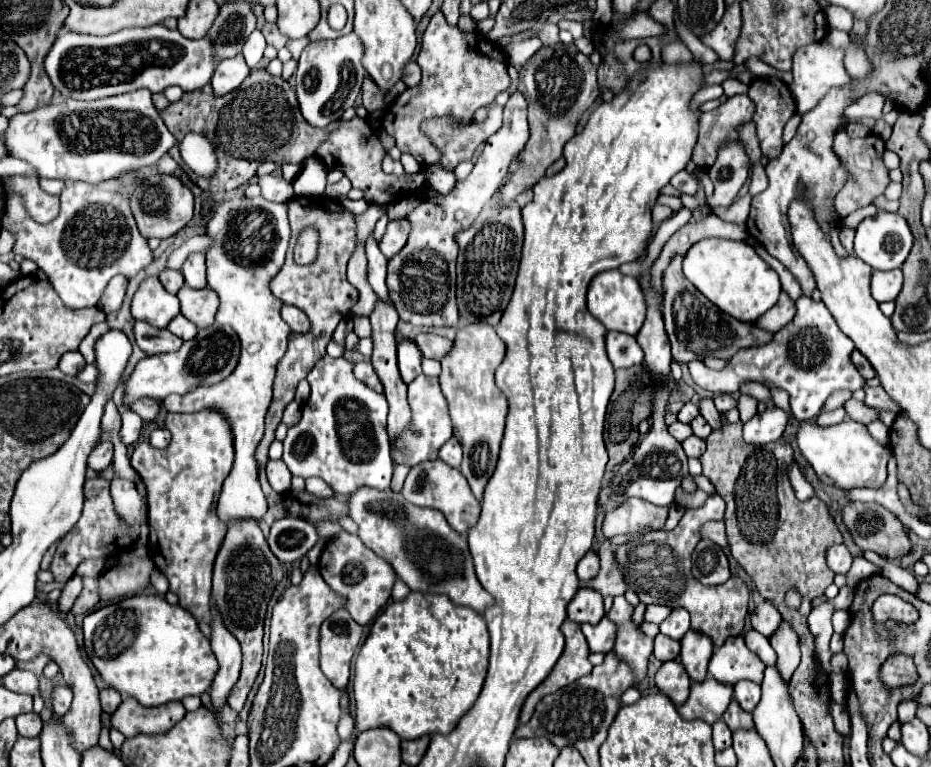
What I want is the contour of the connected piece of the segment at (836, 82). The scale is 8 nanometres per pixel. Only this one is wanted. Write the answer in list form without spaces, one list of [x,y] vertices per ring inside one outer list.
[[[827,39],[809,43],[809,45],[805,45],[795,51],[795,55],[793,55],[792,59],[793,81],[789,87],[791,87],[791,93],[793,93],[793,97],[795,97],[795,101],[797,101],[797,113],[799,113],[799,115],[805,115],[805,113],[811,111],[813,107],[817,107],[817,103],[819,103],[831,89],[851,85],[851,77],[849,77],[849,73],[845,71],[843,57],[845,57],[845,51],[833,47]]]

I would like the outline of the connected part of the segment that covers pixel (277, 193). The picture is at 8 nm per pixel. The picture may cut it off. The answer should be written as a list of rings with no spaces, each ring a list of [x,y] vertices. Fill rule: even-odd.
[[[265,175],[259,177],[259,185],[261,185],[261,195],[269,201],[275,203],[287,203],[291,197],[295,197],[293,193],[293,185],[287,183],[285,179],[277,179],[273,175]]]

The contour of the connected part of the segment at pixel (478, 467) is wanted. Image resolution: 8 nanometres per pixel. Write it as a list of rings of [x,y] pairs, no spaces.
[[[473,323],[457,331],[457,339],[447,357],[441,359],[441,391],[449,403],[449,415],[453,421],[453,435],[463,447],[463,463],[459,471],[471,485],[477,501],[483,499],[483,491],[495,471],[499,459],[499,447],[507,417],[507,399],[495,387],[493,373],[501,365],[505,355],[505,343],[495,329],[487,323]]]

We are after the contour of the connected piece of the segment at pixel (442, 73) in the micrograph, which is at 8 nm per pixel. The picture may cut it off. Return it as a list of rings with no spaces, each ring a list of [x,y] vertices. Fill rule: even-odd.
[[[443,13],[431,17],[429,27],[423,33],[423,45],[417,63],[423,71],[423,79],[417,87],[399,95],[383,115],[383,129],[395,137],[401,153],[413,155],[421,165],[431,165],[441,159],[441,151],[429,143],[429,135],[421,131],[421,123],[431,117],[453,117],[461,125],[473,121],[473,113],[481,105],[489,105],[495,97],[509,89],[511,79],[507,75],[507,57],[497,51],[497,45],[479,33],[463,33],[459,27],[451,27]],[[395,121],[395,127],[393,127]],[[395,131],[395,135],[393,135]]]

